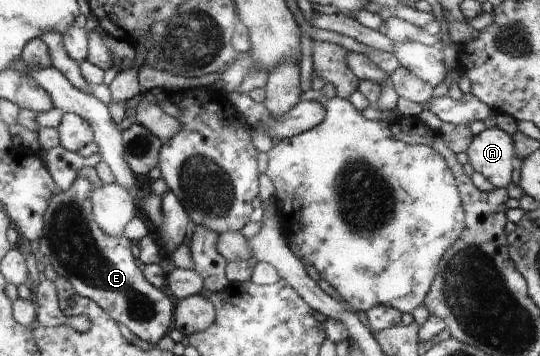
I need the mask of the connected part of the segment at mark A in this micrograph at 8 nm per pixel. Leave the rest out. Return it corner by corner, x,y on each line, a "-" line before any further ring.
494,126
474,136
467,151
468,163
495,188
508,187
516,178
517,166
512,136

